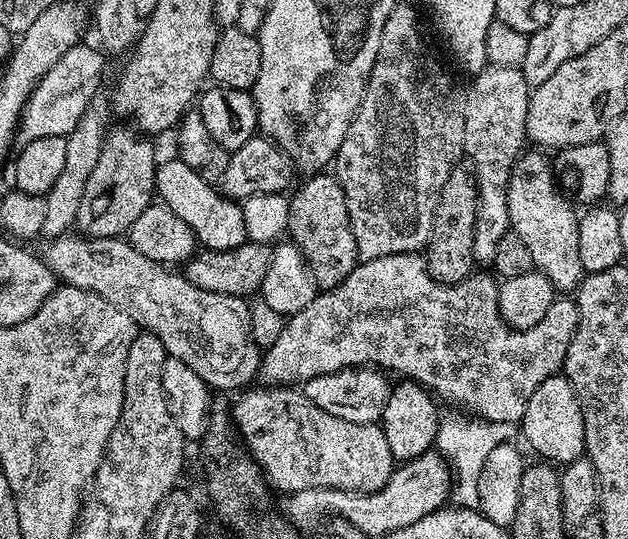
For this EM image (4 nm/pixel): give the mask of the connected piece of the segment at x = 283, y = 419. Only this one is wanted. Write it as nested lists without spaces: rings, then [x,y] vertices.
[[[249,388],[240,395],[241,399],[236,403],[232,403],[232,419],[235,423],[236,433],[239,435],[240,441],[243,443],[244,449],[248,451],[256,465],[260,466],[264,477],[267,479],[270,487],[278,486],[284,492],[292,491],[294,488],[300,487],[302,484],[309,486],[334,486],[337,490],[362,490],[363,492],[375,492],[381,490],[383,484],[387,484],[387,480],[393,475],[395,469],[395,459],[391,456],[391,447],[387,445],[387,436],[383,436],[380,425],[368,422],[367,424],[355,424],[351,420],[339,420],[339,416],[331,416],[331,412],[323,412],[323,408],[319,408],[315,404],[311,404],[311,400],[300,389],[297,388],[260,388],[261,390],[253,390]]]

